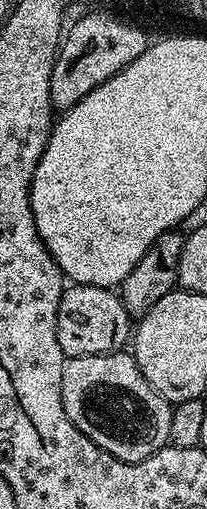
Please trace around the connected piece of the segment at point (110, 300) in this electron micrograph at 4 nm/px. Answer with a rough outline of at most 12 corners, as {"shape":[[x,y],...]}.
{"shape":[[111,288],[63,290],[66,359],[121,351],[132,318]]}

